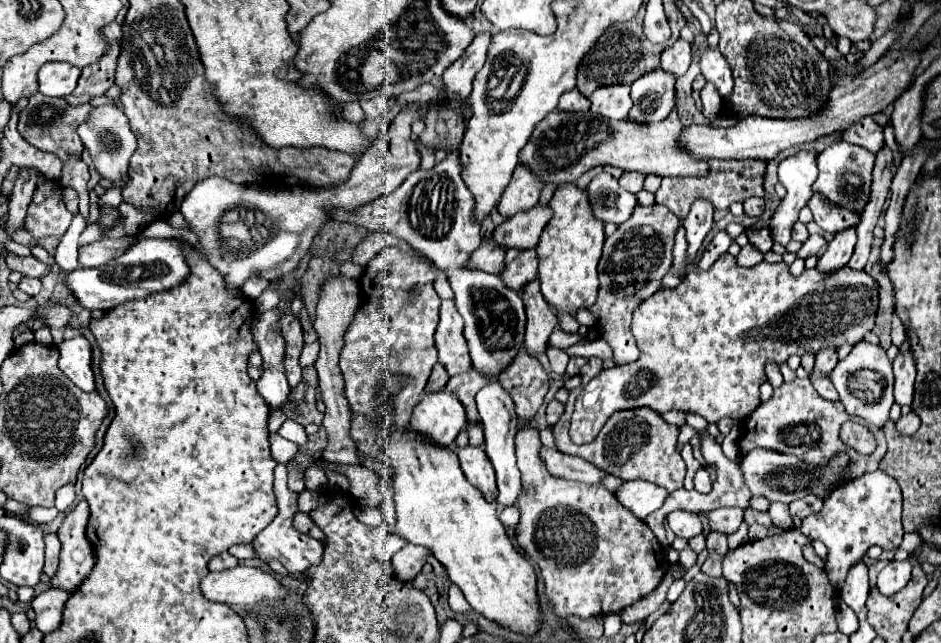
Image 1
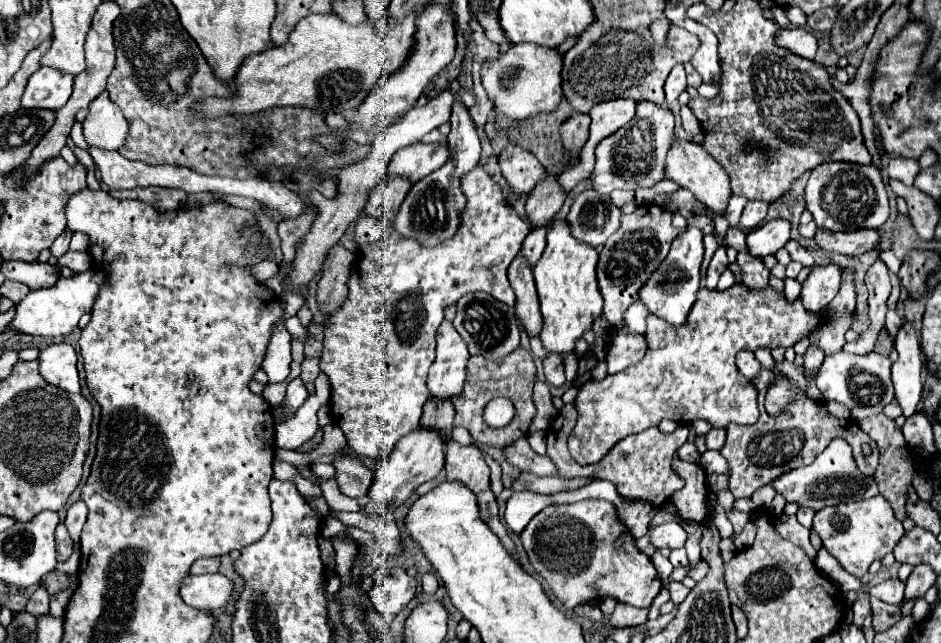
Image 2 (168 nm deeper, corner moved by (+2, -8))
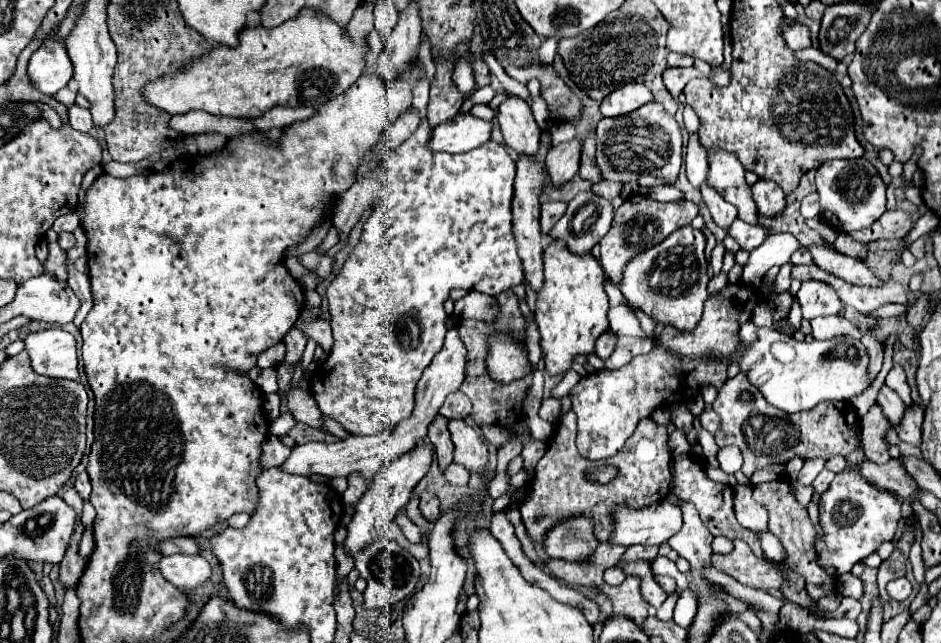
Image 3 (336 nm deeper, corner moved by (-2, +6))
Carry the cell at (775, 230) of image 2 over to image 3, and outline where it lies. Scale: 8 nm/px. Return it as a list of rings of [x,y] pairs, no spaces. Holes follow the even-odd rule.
[[[735,220],[729,228],[729,236],[733,236],[743,250],[755,250],[767,240],[769,228],[761,224],[749,224],[743,220]]]

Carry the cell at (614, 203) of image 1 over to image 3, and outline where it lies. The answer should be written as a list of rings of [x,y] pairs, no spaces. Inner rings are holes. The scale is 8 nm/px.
[[[593,190],[579,192],[569,204],[563,218],[551,230],[551,238],[565,240],[571,252],[589,252],[611,228],[613,206]]]

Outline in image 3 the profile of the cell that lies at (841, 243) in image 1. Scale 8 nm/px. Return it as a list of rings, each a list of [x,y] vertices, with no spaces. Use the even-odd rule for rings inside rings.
[[[807,280],[801,284],[801,290],[797,292],[803,318],[811,320],[817,316],[831,316],[841,310],[841,300],[835,294],[833,286],[819,280]]]

